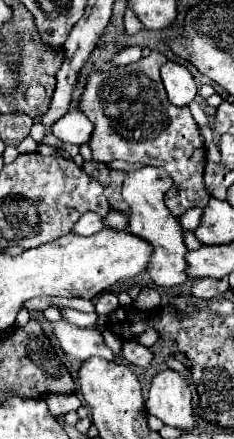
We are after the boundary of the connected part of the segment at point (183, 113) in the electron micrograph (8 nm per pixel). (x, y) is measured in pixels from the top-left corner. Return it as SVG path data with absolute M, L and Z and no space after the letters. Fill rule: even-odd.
M152 51L136 63L92 73L78 109L94 123L94 133L88 143L94 161L108 163L120 159L126 163L162 167L174 181L164 195L166 207L174 217L180 217L192 207L204 207L210 195L202 181L206 153L198 125L188 107L170 105L160 81L160 67L166 61L166 55Z

